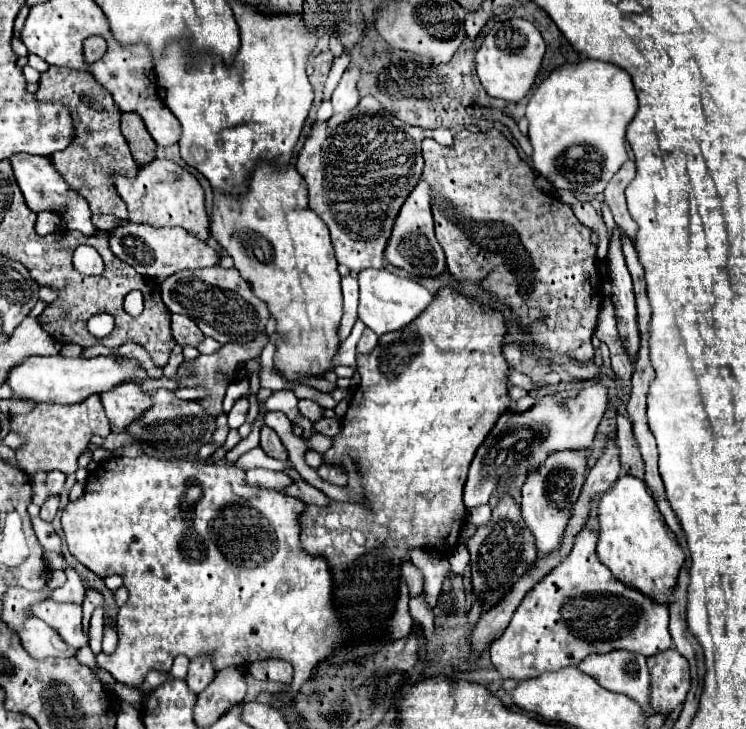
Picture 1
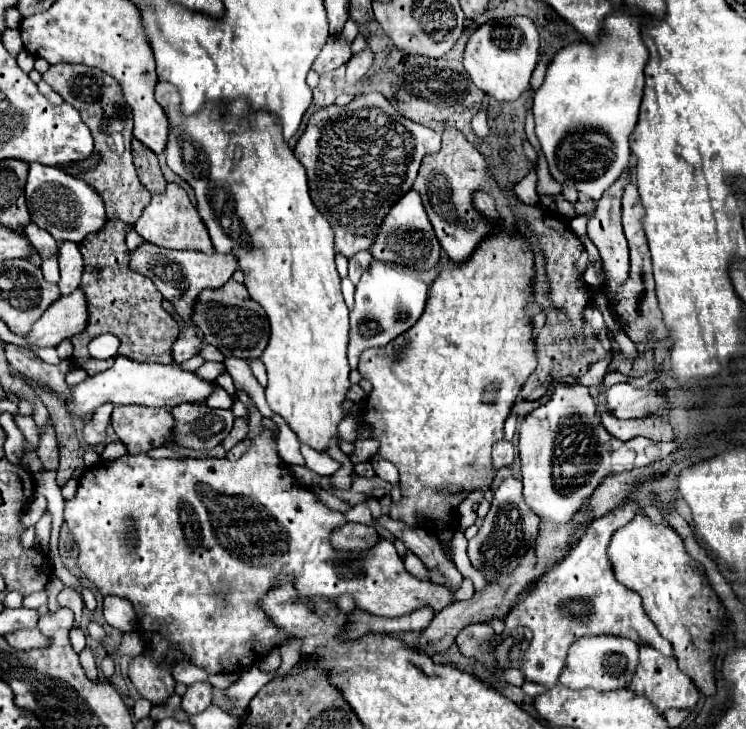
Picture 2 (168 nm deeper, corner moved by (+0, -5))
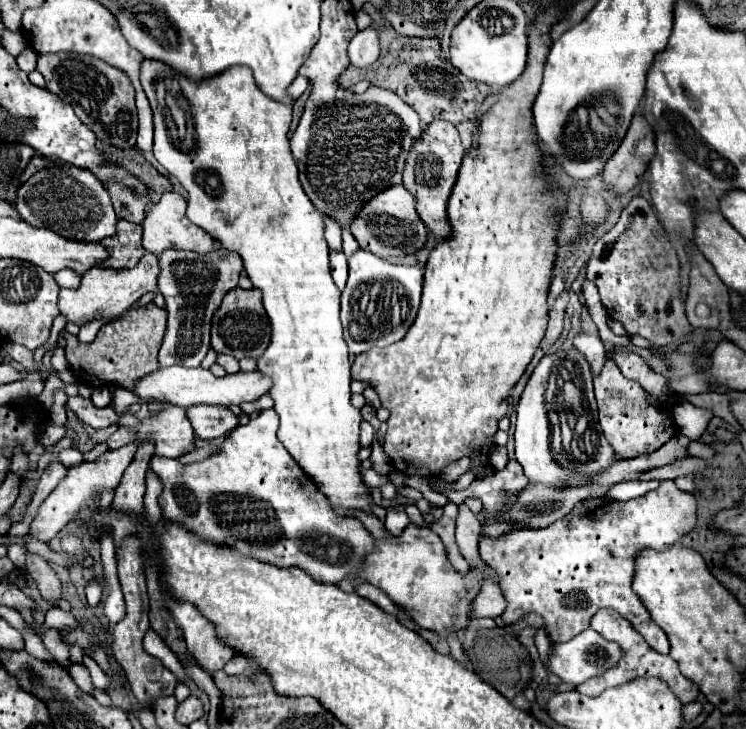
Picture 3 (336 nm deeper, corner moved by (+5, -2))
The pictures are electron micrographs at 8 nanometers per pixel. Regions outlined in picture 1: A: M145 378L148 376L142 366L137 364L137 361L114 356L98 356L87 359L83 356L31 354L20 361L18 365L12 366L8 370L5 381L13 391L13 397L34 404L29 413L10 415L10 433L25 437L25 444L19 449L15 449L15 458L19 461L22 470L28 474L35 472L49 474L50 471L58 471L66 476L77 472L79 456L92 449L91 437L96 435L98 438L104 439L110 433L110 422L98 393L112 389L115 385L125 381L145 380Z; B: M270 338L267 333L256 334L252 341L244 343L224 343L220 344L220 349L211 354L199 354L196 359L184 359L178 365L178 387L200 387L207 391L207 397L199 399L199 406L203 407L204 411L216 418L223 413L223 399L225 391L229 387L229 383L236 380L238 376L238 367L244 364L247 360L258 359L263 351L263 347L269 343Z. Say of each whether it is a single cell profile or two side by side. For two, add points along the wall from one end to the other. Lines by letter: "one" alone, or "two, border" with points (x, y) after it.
A: two, border (97, 394), (91, 393), (83, 400), (66, 404), (34, 404)
B: one

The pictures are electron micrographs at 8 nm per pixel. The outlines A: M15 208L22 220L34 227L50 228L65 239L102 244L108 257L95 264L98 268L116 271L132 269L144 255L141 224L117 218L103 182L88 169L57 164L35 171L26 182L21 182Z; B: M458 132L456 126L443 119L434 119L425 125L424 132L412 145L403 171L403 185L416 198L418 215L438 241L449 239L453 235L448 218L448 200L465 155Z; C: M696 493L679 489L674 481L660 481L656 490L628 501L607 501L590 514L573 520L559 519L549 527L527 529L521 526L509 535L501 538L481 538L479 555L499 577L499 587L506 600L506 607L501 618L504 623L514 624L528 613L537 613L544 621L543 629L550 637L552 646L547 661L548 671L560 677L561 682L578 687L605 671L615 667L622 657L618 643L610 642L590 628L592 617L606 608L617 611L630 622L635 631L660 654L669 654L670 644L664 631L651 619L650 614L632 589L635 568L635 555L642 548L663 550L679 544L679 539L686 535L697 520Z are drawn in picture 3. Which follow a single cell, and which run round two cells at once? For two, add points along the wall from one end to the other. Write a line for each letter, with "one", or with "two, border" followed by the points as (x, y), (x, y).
A: two, border (117, 218), (115, 233), (107, 236), (101, 243)
B: one
C: two, border (588, 626), (568, 640), (557, 643), (552, 647)

